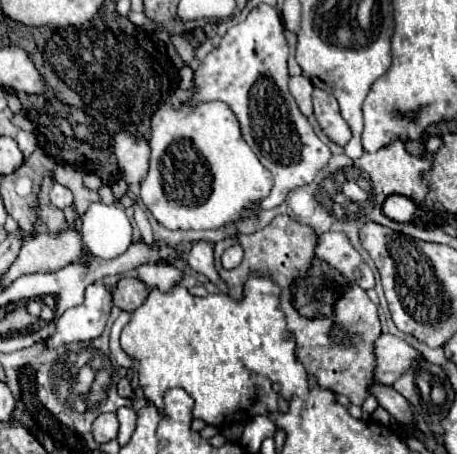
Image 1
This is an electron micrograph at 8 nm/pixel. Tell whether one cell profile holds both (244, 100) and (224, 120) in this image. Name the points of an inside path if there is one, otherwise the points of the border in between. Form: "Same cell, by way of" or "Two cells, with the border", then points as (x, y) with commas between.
Two cells, with the border (189, 101), (191, 107), (216, 100), (225, 102), (236, 115), (244, 140), (250, 145), (258, 160), (273, 174), (273, 184)

